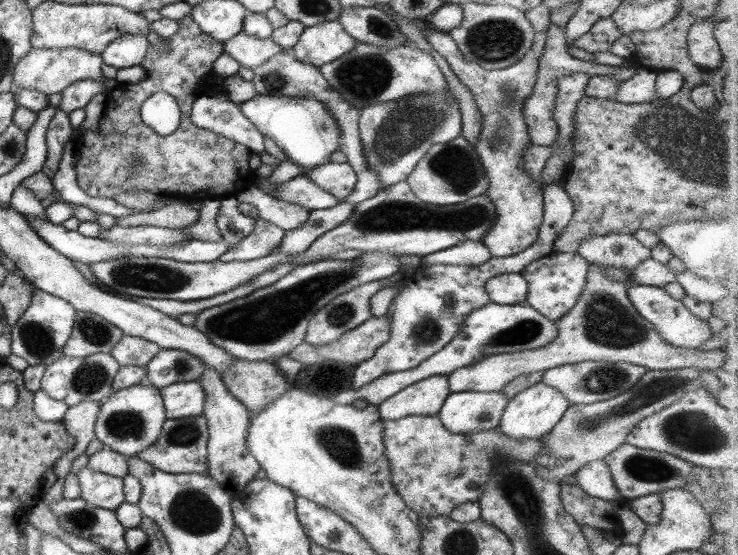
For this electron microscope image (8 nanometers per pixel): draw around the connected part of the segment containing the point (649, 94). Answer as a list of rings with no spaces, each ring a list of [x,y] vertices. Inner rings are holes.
[[[637,68],[633,76],[617,86],[615,101],[621,104],[641,104],[654,100],[656,72]]]

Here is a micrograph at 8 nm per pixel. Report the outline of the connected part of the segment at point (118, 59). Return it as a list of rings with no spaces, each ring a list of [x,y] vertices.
[[[123,34],[111,41],[101,52],[101,60],[104,66],[111,66],[116,71],[130,66],[140,65],[147,53],[148,42],[145,35]]]

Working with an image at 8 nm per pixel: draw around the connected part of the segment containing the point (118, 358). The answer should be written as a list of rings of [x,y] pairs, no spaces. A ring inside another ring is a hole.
[[[124,335],[119,342],[113,346],[109,354],[120,367],[145,367],[159,350],[155,344],[143,338]]]

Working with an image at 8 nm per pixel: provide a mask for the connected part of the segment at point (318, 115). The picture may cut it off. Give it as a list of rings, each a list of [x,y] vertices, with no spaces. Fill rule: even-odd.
[[[256,94],[237,104],[243,116],[263,135],[271,138],[286,160],[299,167],[302,174],[329,162],[329,154],[339,146],[339,127],[331,113],[318,100]]]

